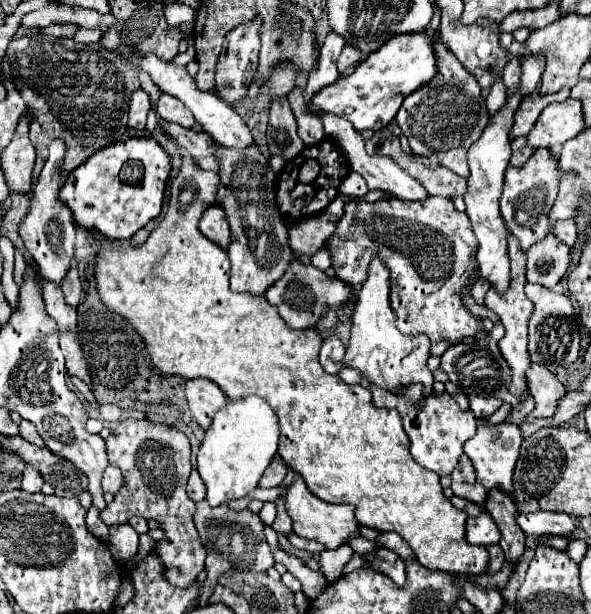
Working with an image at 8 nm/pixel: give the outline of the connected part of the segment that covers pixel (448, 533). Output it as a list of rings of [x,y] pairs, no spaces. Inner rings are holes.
[[[181,150],[181,170],[179,174],[175,176],[175,180],[171,182],[171,206],[167,208],[163,220],[159,222],[159,226],[149,234],[147,242],[143,246],[131,246],[127,240],[123,242],[111,242],[111,240],[103,240],[101,236],[97,234],[91,234],[89,232],[89,240],[93,240],[93,244],[97,244],[101,248],[99,256],[97,256],[97,266],[95,266],[95,280],[97,280],[97,290],[99,290],[99,296],[101,300],[105,302],[105,306],[117,314],[121,314],[123,318],[127,318],[131,322],[131,326],[139,332],[139,336],[145,340],[147,344],[147,350],[149,350],[149,356],[153,360],[153,364],[165,372],[165,374],[177,374],[177,376],[183,376],[187,380],[191,378],[209,378],[209,380],[215,380],[223,392],[227,392],[229,398],[243,398],[243,396],[249,396],[249,394],[255,394],[255,396],[261,396],[269,402],[269,406],[275,410],[275,414],[279,416],[279,424],[281,424],[281,442],[279,442],[279,456],[283,458],[283,462],[293,468],[295,472],[299,472],[305,482],[307,482],[307,488],[321,500],[329,502],[329,504],[353,504],[355,506],[355,520],[361,524],[361,526],[367,526],[367,528],[373,528],[373,530],[379,530],[379,532],[397,532],[409,546],[411,550],[415,552],[417,560],[429,568],[429,570],[439,570],[439,572],[451,572],[451,574],[467,574],[467,576],[479,576],[483,572],[487,572],[487,548],[485,546],[473,546],[465,540],[465,520],[467,520],[467,514],[457,510],[445,496],[443,496],[443,488],[439,484],[439,476],[423,466],[419,466],[413,458],[411,458],[411,452],[409,452],[409,438],[401,426],[401,416],[395,412],[395,410],[385,410],[385,408],[375,408],[371,404],[371,390],[361,386],[361,384],[355,384],[355,386],[349,386],[349,384],[343,384],[339,380],[339,376],[333,376],[333,374],[327,374],[321,364],[319,364],[319,348],[323,344],[323,338],[313,330],[313,328],[307,328],[307,330],[293,330],[289,328],[283,318],[279,316],[279,312],[275,310],[275,306],[271,306],[267,302],[265,296],[253,296],[253,294],[237,294],[237,292],[231,292],[229,290],[229,258],[227,258],[227,252],[219,246],[215,246],[215,242],[211,242],[209,238],[205,238],[199,228],[197,228],[197,222],[201,218],[201,214],[211,206],[215,204],[215,194],[217,194],[217,188],[219,188],[219,174],[215,172],[205,172],[201,168],[195,166],[193,158]]]

